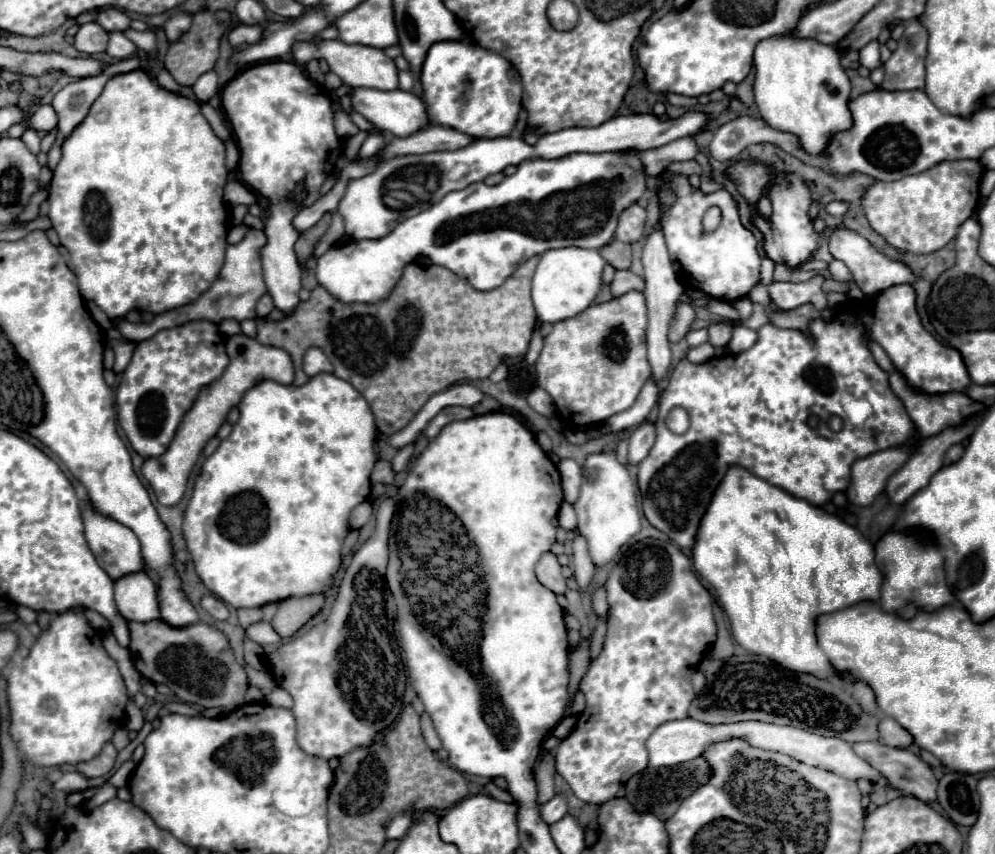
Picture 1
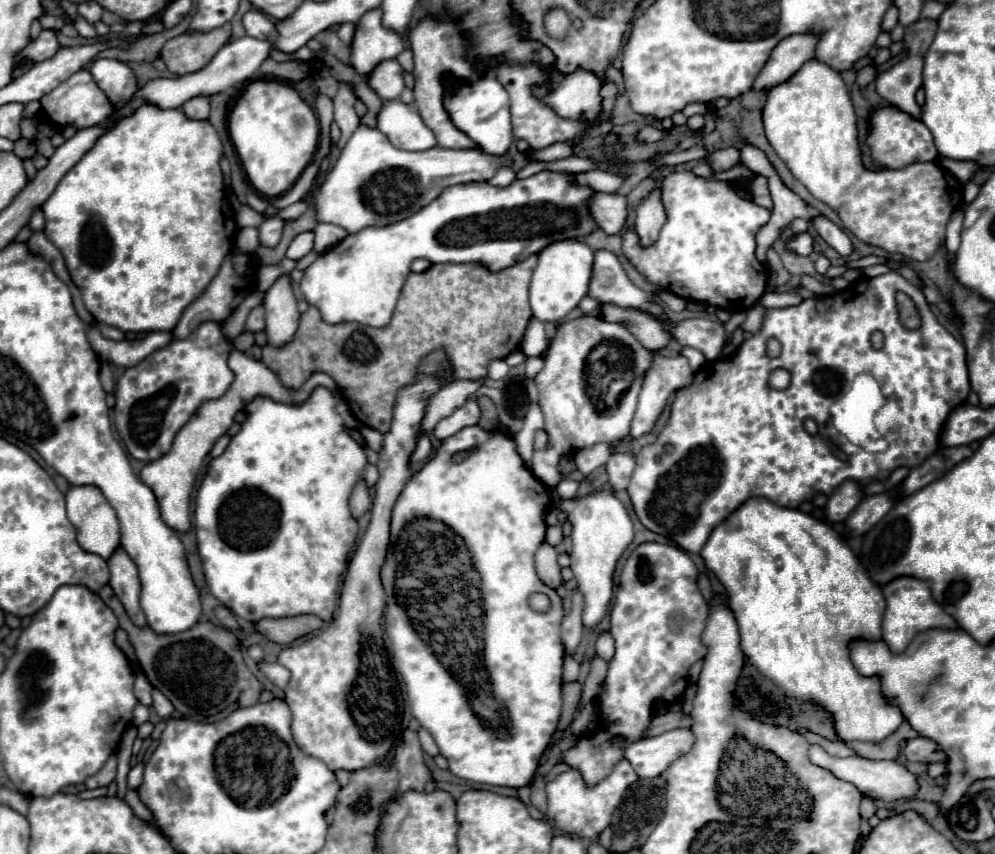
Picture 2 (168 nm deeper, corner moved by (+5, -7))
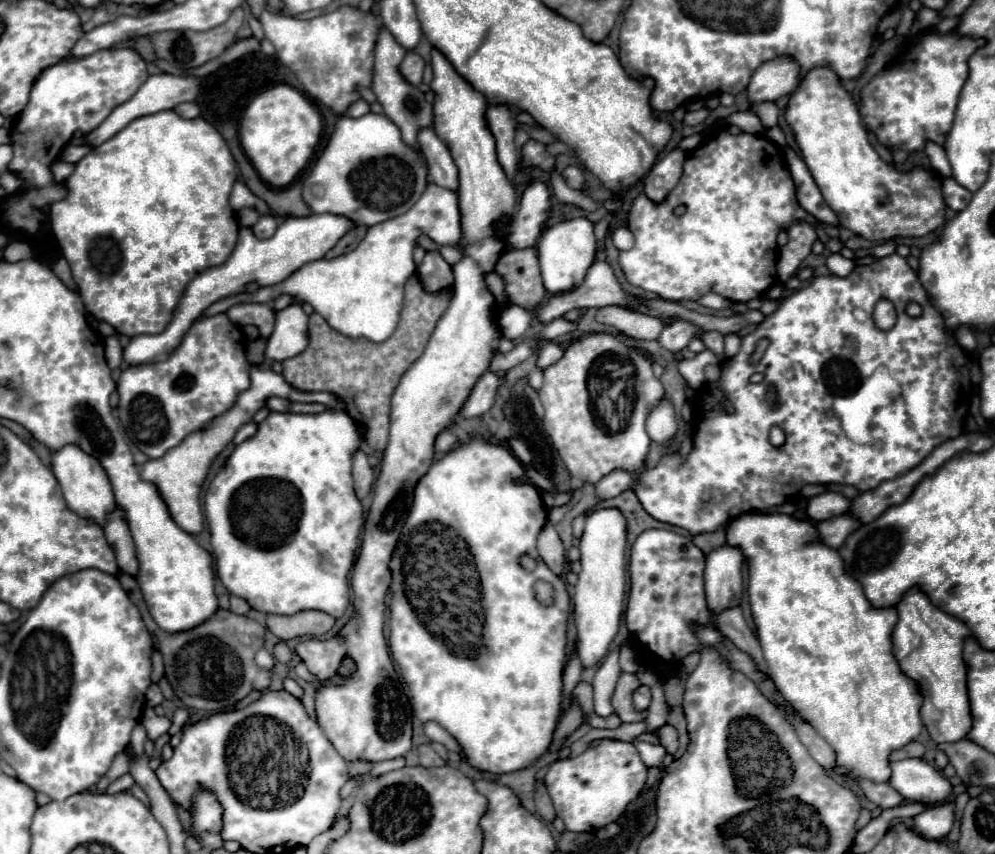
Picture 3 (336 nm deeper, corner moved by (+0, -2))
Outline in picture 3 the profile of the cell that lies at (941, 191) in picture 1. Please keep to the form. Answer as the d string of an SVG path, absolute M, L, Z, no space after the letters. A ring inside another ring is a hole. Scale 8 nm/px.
M815 67L807 73L797 91L791 95L785 117L795 133L795 141L817 187L821 189L827 205L837 215L839 225L843 225L845 229L869 241L889 241L893 237L923 237L945 223L945 201L941 195L939 177L919 167L909 173L899 173L897 169L887 165L871 147L857 105L841 87L839 77L831 69Z

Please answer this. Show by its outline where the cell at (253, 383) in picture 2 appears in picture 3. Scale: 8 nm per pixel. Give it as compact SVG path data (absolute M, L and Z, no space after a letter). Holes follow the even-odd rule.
M251 367L251 387L247 391L243 391L237 397L237 403L221 417L217 417L207 429L203 431L195 431L191 433L181 445L173 447L171 451L167 451L161 459L149 459L143 467L141 467L141 479L153 483L159 493L161 499L165 501L171 519L187 533L197 535L203 529L203 515L199 509L199 491L201 485L209 473L209 467L213 463L213 459L233 441L237 429L245 423L249 423L253 419L253 415L265 407L269 397L283 397L289 401L299 401L299 403L321 403L329 409L345 409L343 403L331 395L331 393L301 393L295 387L287 385L287 381L283 381L283 375L271 371L271 369L259 369L259 367Z

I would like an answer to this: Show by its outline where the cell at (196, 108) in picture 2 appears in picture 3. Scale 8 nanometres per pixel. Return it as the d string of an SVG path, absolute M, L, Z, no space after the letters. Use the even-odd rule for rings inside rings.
M181 103L173 111L179 113L183 119L195 119L195 117L199 117L199 107L195 103Z

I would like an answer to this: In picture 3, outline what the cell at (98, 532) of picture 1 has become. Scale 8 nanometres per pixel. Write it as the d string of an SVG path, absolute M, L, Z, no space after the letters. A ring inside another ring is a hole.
M65 445L51 453L51 469L61 485L67 507L71 511L75 511L77 515L85 515L85 517L97 521L99 525L105 525L107 513L111 513L111 509L115 509L115 497L113 497L109 477L105 473L105 469L101 467L101 463L93 455L83 453L77 445Z

